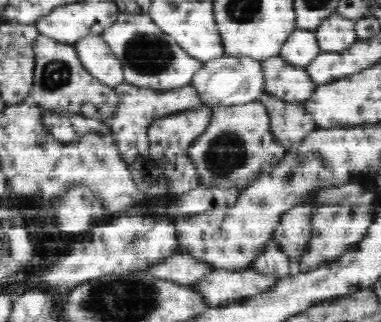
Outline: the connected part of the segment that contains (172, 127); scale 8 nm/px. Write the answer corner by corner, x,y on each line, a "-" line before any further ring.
204,106
177,114
170,114
153,121
147,131
150,141
150,158
163,176
170,181
171,194
182,195
197,187
199,184
198,172
195,170
193,161
188,156
188,148
199,138
210,125
212,107

